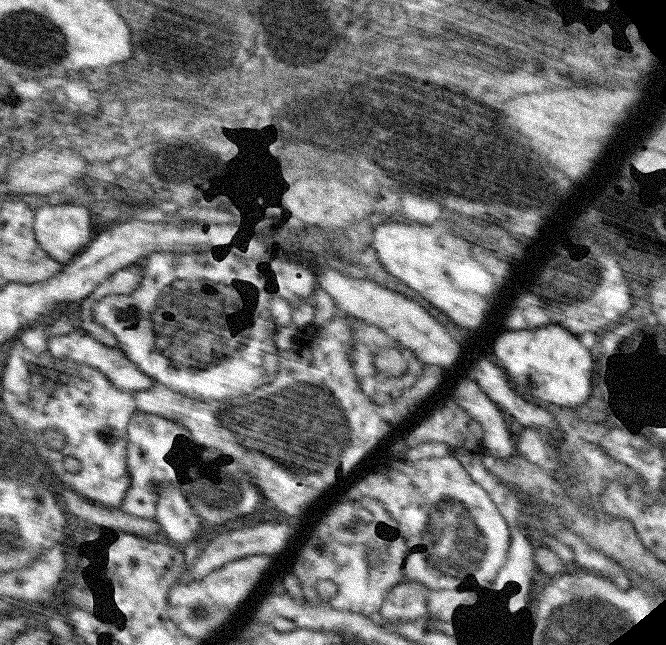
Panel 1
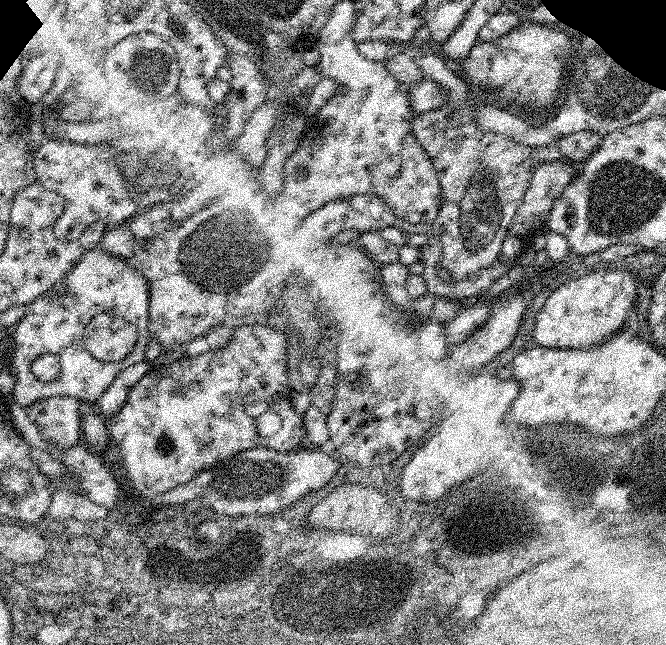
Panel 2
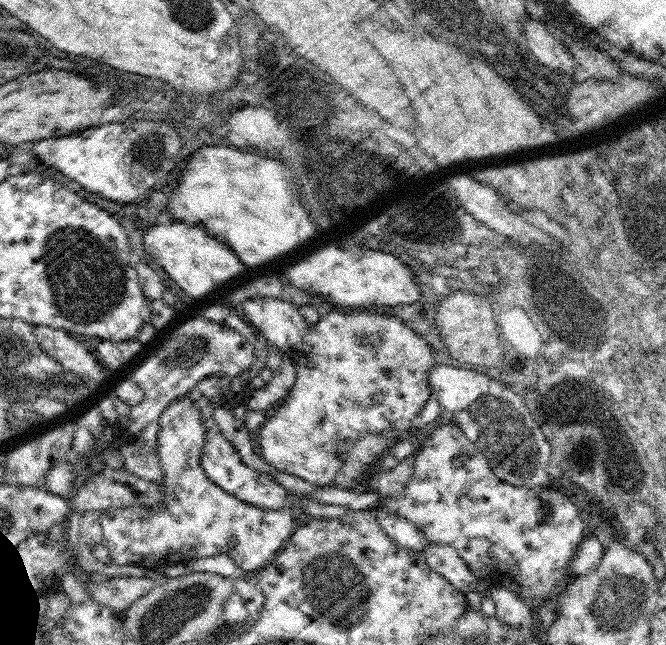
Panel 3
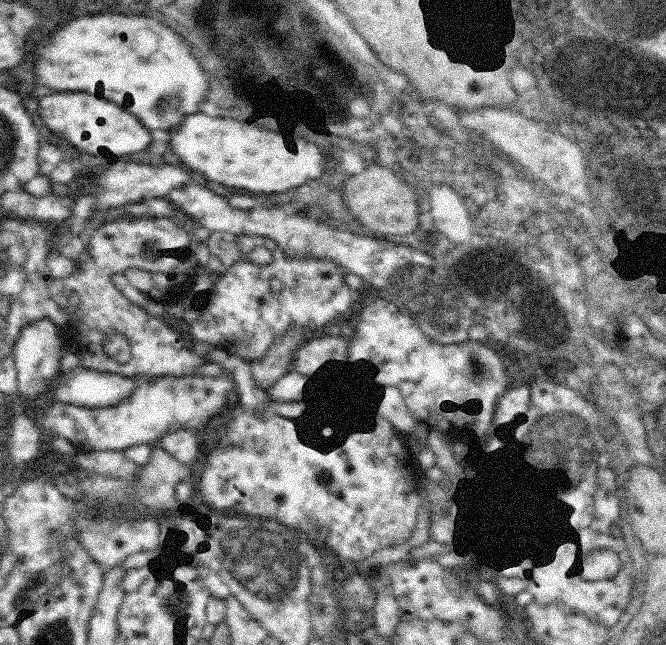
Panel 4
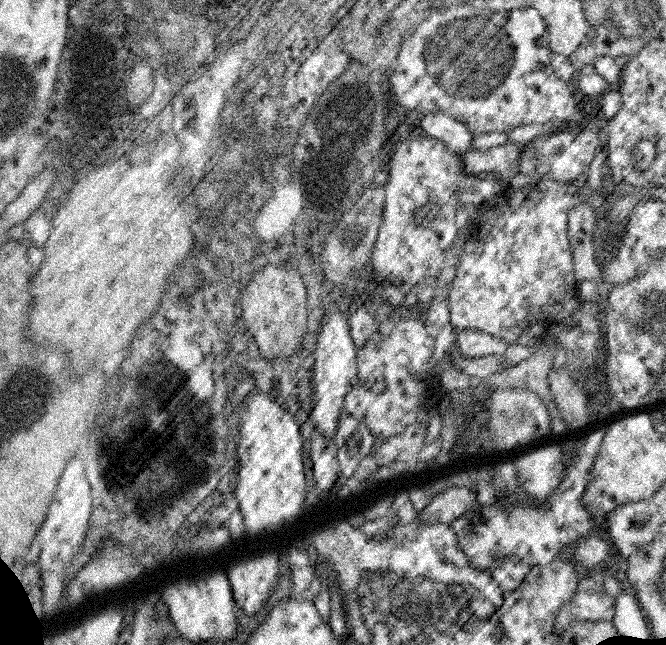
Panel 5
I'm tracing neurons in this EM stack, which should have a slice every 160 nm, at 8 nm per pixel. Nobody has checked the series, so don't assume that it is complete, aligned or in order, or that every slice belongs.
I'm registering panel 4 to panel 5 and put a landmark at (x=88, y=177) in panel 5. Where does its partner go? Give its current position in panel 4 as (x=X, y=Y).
(x=527, y=55)

